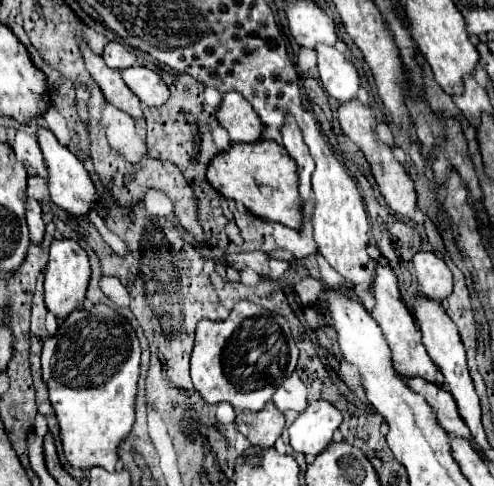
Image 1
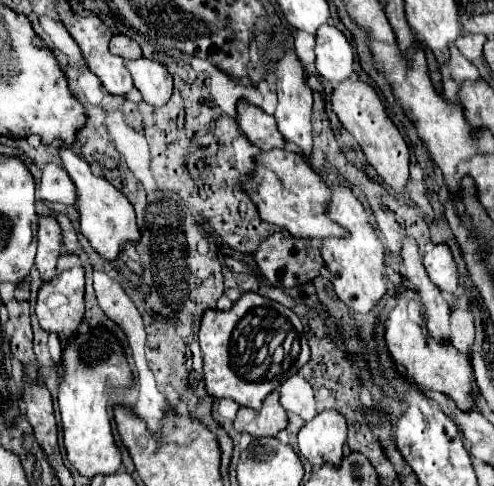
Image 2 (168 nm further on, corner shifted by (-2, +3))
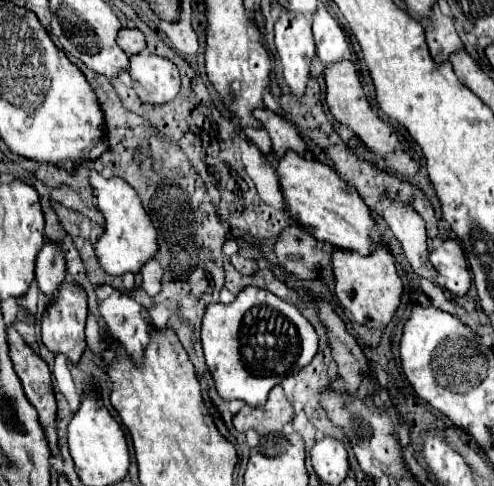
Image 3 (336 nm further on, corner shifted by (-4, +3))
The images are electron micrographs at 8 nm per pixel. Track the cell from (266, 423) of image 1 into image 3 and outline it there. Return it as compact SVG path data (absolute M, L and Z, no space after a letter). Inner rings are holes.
M276 386L270 390L268 402L262 408L250 408L244 406L234 416L234 428L238 432L256 430L258 434L270 434L270 432L282 432L284 424L292 422L294 410L288 402L282 386Z

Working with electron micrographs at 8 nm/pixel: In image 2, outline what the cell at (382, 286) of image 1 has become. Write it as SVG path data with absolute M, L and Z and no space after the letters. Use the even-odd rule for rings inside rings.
M412 290L400 292L398 304L390 312L390 318L386 322L386 344L388 344L392 360L402 364L406 368L406 376L412 382L416 382L418 386L426 386L432 392L440 392L440 394L452 398L460 410L472 410L474 408L474 402L472 402L474 372L472 372L470 358L466 354L462 354L460 350L456 350L454 344L450 344L450 348L446 348L446 344L434 344L434 340L430 340L430 336L426 336L426 326L410 320L408 302L414 296L416 294Z

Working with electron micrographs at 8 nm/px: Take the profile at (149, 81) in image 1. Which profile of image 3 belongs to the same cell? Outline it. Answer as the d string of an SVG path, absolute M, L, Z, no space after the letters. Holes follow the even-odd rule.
M136 54L130 58L132 88L142 102L160 106L180 92L178 68L162 56Z

